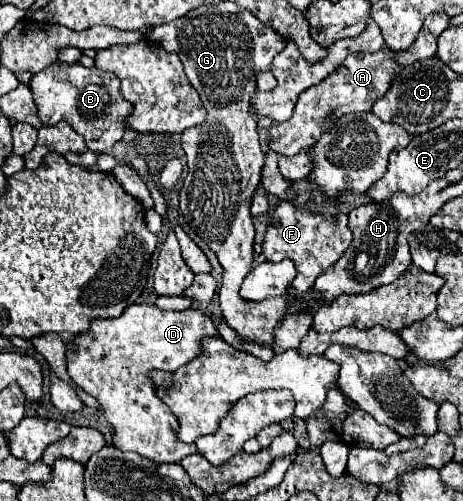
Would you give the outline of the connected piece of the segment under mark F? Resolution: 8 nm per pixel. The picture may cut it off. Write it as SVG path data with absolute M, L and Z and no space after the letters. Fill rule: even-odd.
M280 201L266 231L264 257L266 261L272 263L278 263L282 259L292 259L298 271L296 279L292 281L292 287L298 293L302 293L312 287L312 281L316 281L316 277L324 269L328 269L342 257L342 253L348 249L348 243L352 243L348 215L314 215L308 211L296 211L292 203Z

